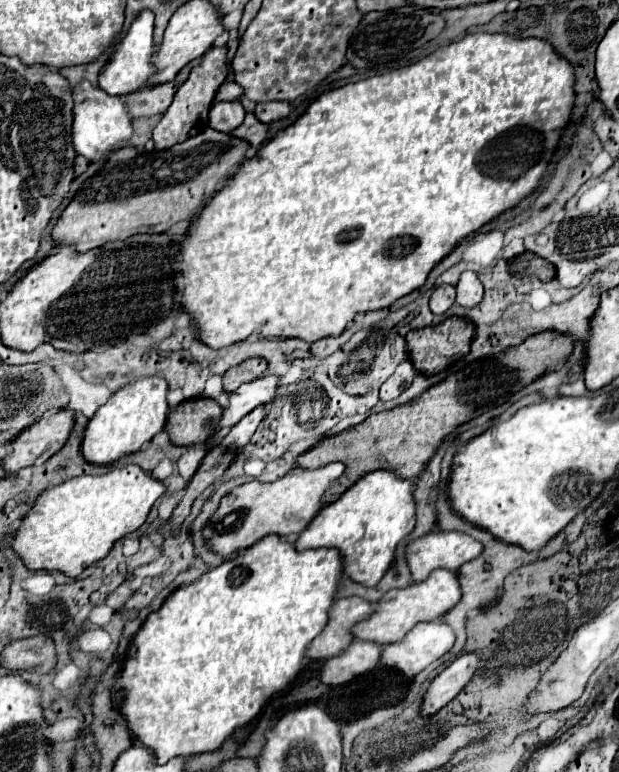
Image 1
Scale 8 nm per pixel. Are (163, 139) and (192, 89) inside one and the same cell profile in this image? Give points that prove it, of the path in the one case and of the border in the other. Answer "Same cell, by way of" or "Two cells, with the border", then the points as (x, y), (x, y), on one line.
Same cell, by way of (173, 139), (176, 119)

